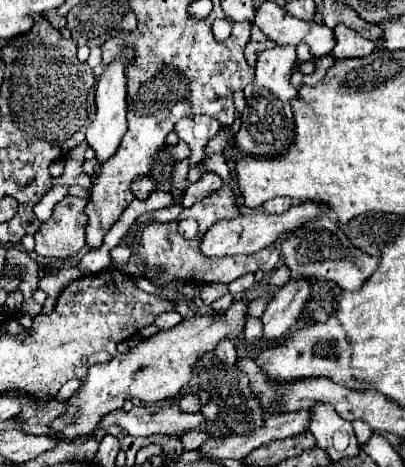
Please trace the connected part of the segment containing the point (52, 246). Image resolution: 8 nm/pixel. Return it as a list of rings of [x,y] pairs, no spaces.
[[[64,196],[52,216],[36,232],[34,251],[39,256],[65,259],[76,255],[85,245],[84,224],[88,224],[84,208],[88,198]]]

